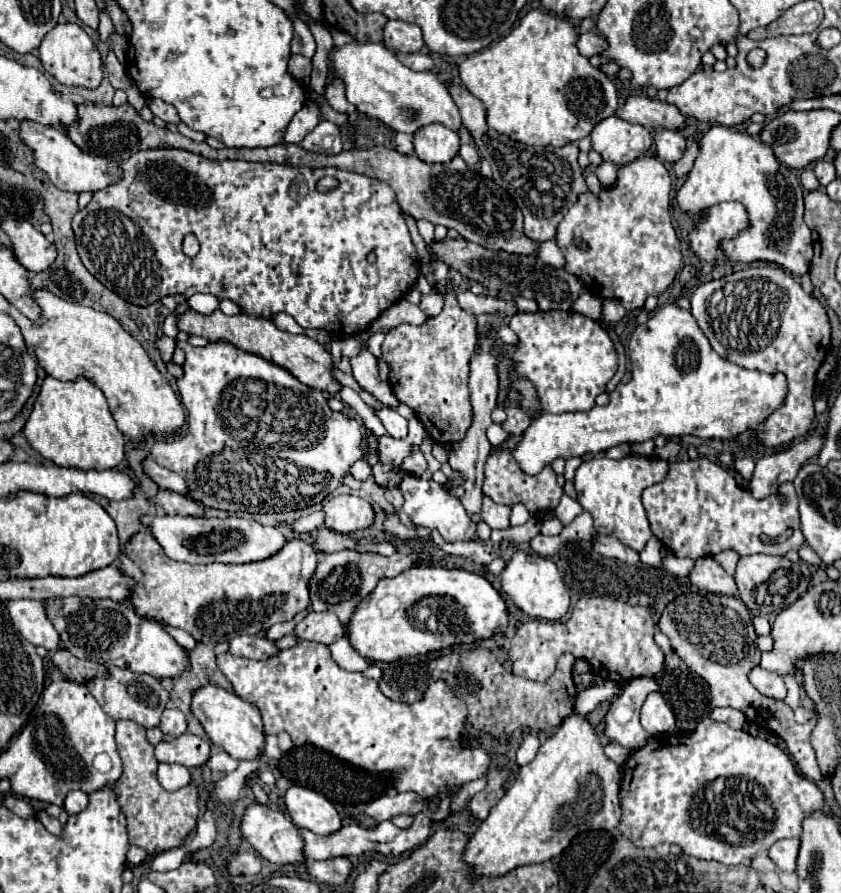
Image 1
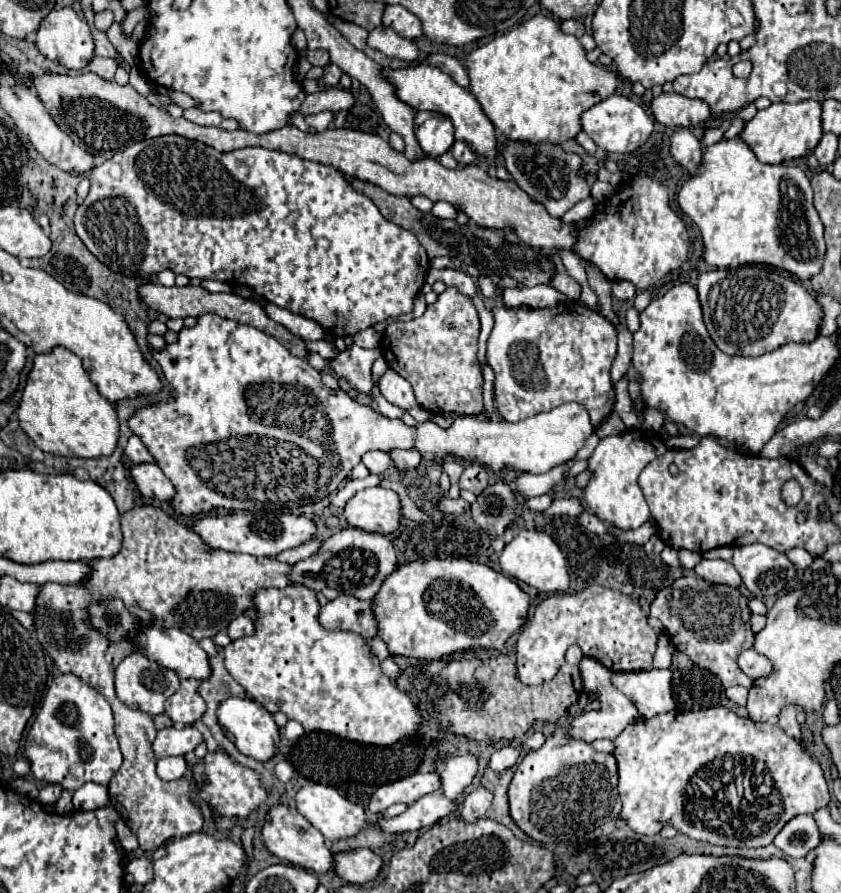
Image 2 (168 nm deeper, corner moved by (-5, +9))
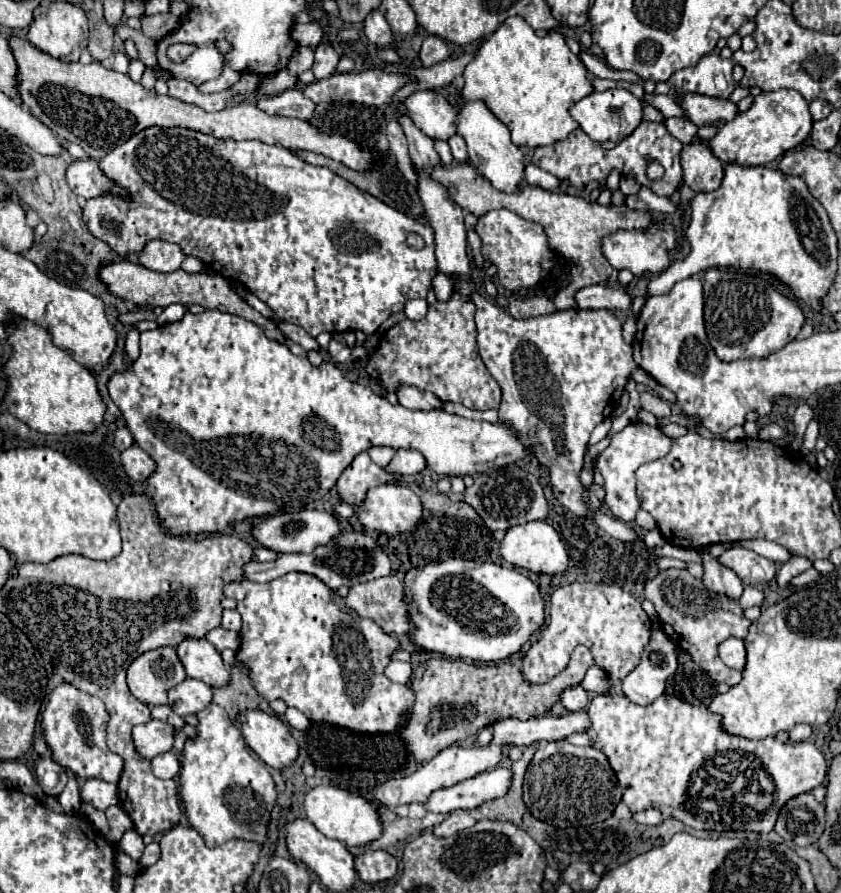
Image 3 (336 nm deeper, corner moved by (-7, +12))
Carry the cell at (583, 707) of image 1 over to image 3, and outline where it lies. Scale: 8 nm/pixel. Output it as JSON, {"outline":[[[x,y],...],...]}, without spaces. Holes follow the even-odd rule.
{"outline":[[[653,624],[651,642],[641,656],[641,664],[623,678],[623,694],[639,704],[649,706],[665,692],[667,678],[677,670],[675,644],[667,638],[661,624]]]}

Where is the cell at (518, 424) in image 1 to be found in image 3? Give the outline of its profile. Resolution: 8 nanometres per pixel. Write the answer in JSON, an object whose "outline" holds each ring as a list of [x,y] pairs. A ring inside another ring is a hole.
{"outline":[[[451,274],[449,278],[455,290],[463,296],[469,296],[477,306],[475,322],[477,322],[479,354],[487,370],[503,390],[499,420],[511,426],[525,444],[541,444],[541,452],[535,452],[535,456],[539,458],[539,462],[545,462],[549,466],[553,496],[573,514],[585,516],[589,504],[601,506],[603,502],[601,486],[591,484],[589,490],[585,492],[585,488],[579,482],[587,440],[593,428],[613,414],[631,370],[637,368],[631,356],[631,346],[623,342],[621,322],[615,318],[611,310],[581,310],[581,308],[569,308],[545,316],[517,320],[505,310],[501,310],[493,300],[483,298],[473,278],[465,278],[459,274]]]}

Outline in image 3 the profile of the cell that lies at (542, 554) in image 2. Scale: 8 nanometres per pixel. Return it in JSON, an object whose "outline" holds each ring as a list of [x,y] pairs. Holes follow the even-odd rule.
{"outline":[[[527,522],[521,526],[509,528],[501,542],[501,556],[505,562],[517,568],[525,568],[535,574],[549,574],[549,576],[563,574],[569,564],[569,556],[559,534],[547,522]]]}

